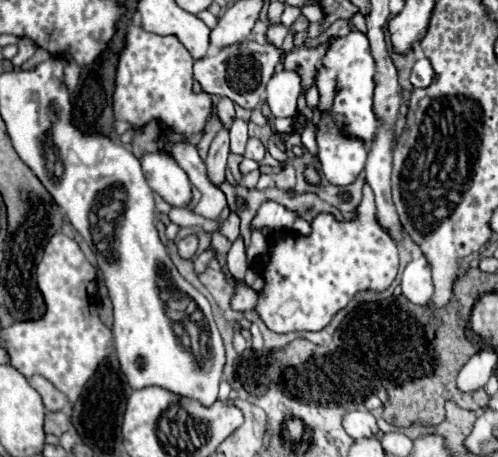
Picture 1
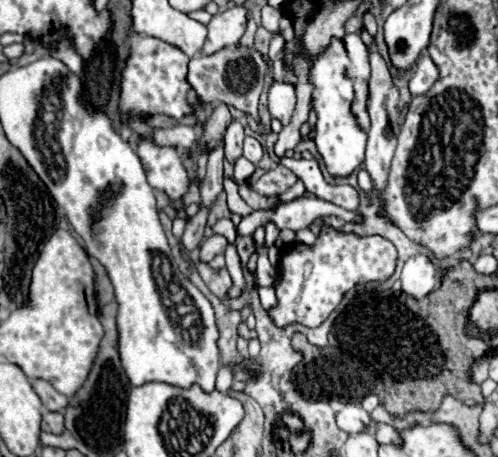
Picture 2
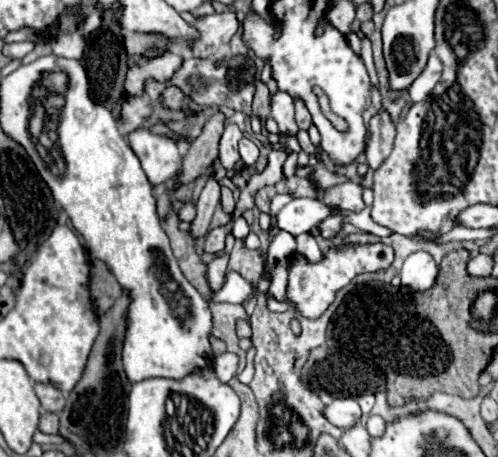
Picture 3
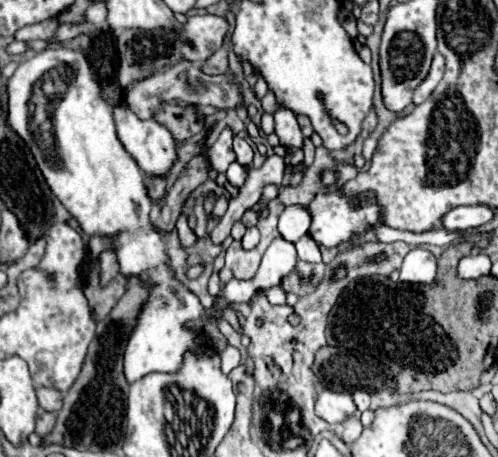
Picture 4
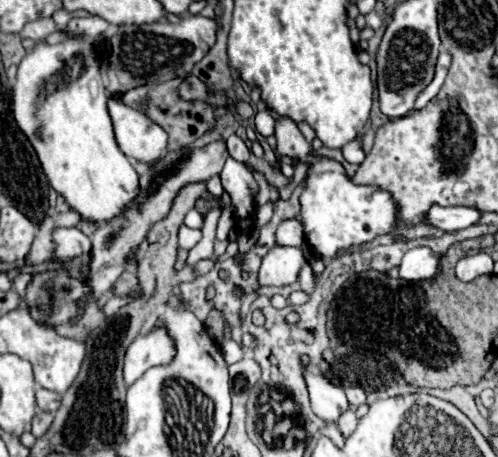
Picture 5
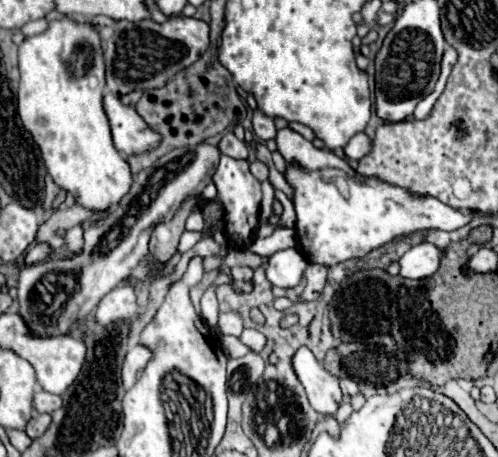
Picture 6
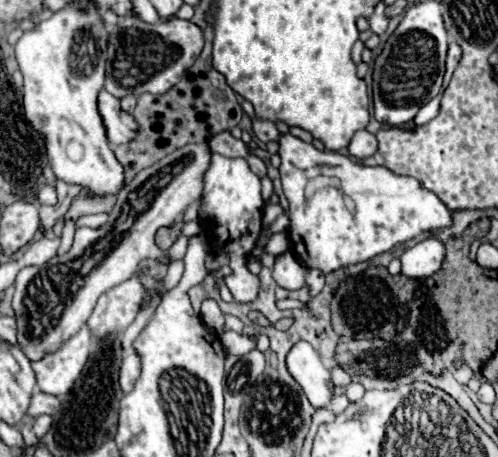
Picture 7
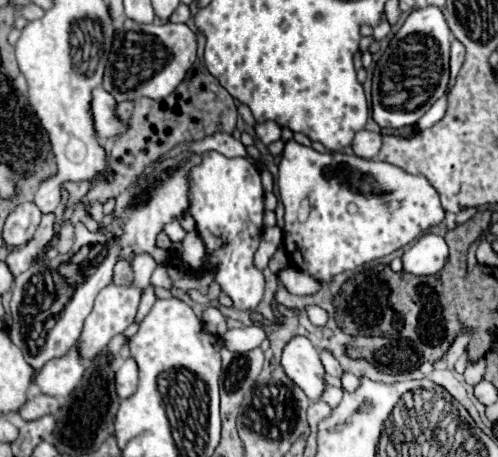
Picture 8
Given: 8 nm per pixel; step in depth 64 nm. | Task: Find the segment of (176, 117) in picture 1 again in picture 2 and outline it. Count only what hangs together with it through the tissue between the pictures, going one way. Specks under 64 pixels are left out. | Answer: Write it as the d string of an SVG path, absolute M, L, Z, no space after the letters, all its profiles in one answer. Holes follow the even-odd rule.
M132 36L130 58L126 62L122 74L122 94L120 94L120 112L136 112L138 116L166 114L172 118L182 118L190 112L190 104L186 102L186 94L190 84L186 80L188 72L188 56L180 52L176 46L150 38L150 36Z

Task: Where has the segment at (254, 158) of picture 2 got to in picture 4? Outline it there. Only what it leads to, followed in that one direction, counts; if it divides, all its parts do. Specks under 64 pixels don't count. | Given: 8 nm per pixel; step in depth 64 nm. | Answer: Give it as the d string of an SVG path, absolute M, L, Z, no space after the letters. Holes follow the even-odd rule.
M234 136L232 148L234 148L234 154L236 154L236 162L242 164L242 166L250 166L250 162L252 162L252 158L254 158L252 146L250 146L246 140L242 140L240 136Z

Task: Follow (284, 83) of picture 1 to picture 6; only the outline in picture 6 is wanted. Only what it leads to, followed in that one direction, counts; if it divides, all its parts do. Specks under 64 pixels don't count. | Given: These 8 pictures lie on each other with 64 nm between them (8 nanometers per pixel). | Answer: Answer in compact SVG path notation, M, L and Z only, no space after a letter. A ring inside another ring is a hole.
M284 128L278 130L276 136L278 152L286 160L286 172L284 178L292 186L292 202L296 210L296 242L300 246L300 252L306 256L310 264L322 264L326 268L336 266L338 262L352 260L352 258L364 258L372 250L382 248L394 238L410 236L424 230L456 230L472 220L470 212L460 212L452 206L442 204L434 196L416 196L416 192L408 192L406 188L400 188L396 184L388 184L386 180L380 180L378 176L360 176L344 158L338 158L330 150L320 150L306 138L302 138L298 132Z

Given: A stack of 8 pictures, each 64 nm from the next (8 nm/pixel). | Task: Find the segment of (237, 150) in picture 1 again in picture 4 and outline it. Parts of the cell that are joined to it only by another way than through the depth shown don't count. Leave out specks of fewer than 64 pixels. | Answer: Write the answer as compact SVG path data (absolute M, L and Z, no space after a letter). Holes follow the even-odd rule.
M226 128L226 130L218 136L218 140L204 152L206 164L210 164L212 170L216 170L216 172L226 172L228 164L236 160L234 152L232 152L232 136L234 136L234 134L230 132L230 128Z

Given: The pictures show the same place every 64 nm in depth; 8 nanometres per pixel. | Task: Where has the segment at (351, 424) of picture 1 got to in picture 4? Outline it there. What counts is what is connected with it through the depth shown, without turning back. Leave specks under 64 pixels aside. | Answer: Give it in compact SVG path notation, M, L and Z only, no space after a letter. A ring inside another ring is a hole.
M322 388L316 392L316 414L326 420L328 424L336 426L340 424L346 416L352 416L356 412L356 406L350 398L348 392L334 392L330 388Z

